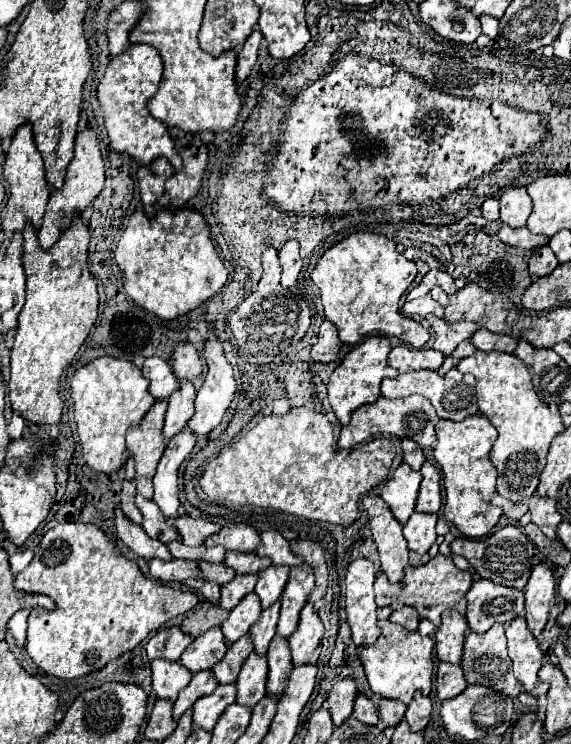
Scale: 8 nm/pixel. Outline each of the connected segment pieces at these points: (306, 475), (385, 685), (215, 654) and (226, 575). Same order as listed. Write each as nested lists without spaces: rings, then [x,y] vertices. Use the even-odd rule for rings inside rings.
[[[291,408],[285,416],[265,416],[255,428],[251,428],[243,438],[227,446],[217,458],[203,468],[199,484],[207,498],[215,504],[235,504],[235,506],[261,506],[279,512],[295,514],[307,520],[321,520],[331,524],[353,524],[359,518],[359,498],[379,486],[391,468],[395,448],[389,438],[375,438],[371,442],[359,444],[353,450],[341,450],[331,440],[329,420],[315,410]]]
[[[379,620],[379,628],[381,628],[381,634],[377,642],[369,648],[357,650],[371,690],[383,698],[399,700],[403,704],[409,704],[417,690],[421,690],[423,696],[429,696],[431,686],[433,686],[433,646],[435,642],[429,636],[421,636],[419,632],[411,632],[389,620]]]
[[[211,628],[191,642],[191,646],[181,656],[181,664],[191,674],[197,674],[203,670],[211,670],[225,656],[225,652],[227,644],[221,628]]]
[[[199,562],[201,566],[201,576],[205,580],[211,580],[211,582],[217,582],[219,586],[231,582],[235,578],[235,570],[233,568],[227,568],[225,564],[211,564],[211,562]]]

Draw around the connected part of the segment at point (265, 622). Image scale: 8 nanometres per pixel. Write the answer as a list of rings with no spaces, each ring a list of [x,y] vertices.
[[[273,604],[271,608],[261,612],[261,618],[251,626],[249,634],[253,638],[255,644],[255,654],[265,656],[269,642],[273,640],[275,632],[277,632],[277,620],[279,620],[279,604]]]

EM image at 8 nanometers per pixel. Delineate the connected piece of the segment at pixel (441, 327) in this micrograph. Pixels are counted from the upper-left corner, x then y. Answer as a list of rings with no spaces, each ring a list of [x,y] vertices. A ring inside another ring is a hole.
[[[433,314],[425,316],[427,324],[433,328],[435,332],[435,344],[433,348],[443,352],[445,356],[449,356],[457,344],[461,340],[467,340],[475,330],[479,330],[479,324],[475,322],[467,322],[467,320],[461,320],[461,322],[447,322],[445,318],[437,318]]]

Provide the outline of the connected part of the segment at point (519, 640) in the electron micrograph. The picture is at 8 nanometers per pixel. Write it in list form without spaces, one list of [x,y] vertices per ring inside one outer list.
[[[523,618],[511,620],[507,628],[507,646],[509,646],[509,658],[513,660],[513,674],[523,684],[527,694],[539,696],[545,694],[549,688],[541,684],[537,672],[543,666],[543,654],[539,648],[539,642],[527,628]]]

